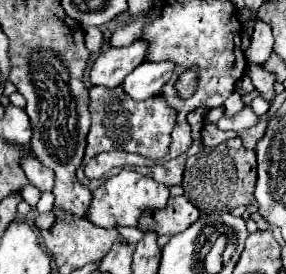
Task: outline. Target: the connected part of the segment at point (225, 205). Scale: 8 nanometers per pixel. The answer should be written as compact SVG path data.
M218 145L214 149L204 147L198 155L192 155L186 161L184 169L184 197L196 205L202 213L232 211L240 205L254 203L254 185L256 185L256 153L250 149L230 149L228 145Z

